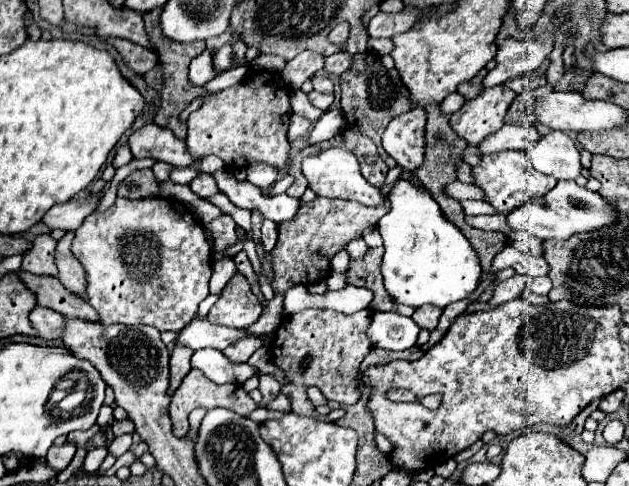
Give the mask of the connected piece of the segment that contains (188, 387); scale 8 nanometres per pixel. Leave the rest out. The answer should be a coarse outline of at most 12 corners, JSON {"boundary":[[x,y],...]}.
{"boundary":[[191,369],[173,393],[169,417],[175,437],[189,431],[189,413],[231,407],[257,409],[239,385],[215,385]]}

